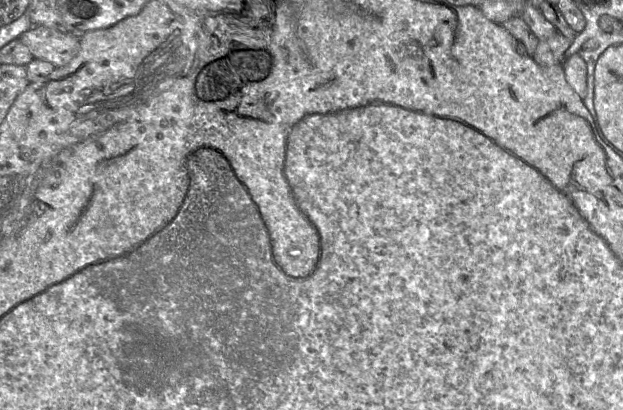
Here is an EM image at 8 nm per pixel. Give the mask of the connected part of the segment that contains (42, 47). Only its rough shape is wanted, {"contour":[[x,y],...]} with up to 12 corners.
{"contour":[[33,26],[19,39],[55,67],[80,49],[80,34]]}

